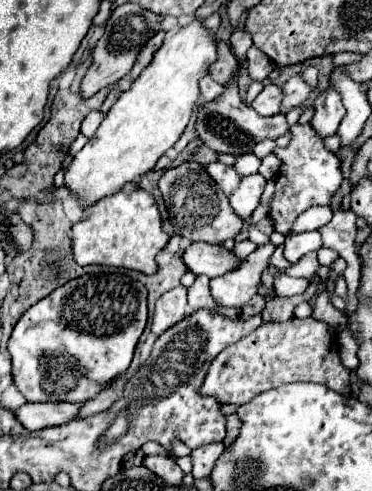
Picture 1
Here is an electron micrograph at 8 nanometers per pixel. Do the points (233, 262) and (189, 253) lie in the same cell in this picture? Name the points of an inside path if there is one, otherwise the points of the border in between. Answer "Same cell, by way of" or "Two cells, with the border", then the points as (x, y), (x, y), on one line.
Same cell, by way of (193, 257)

